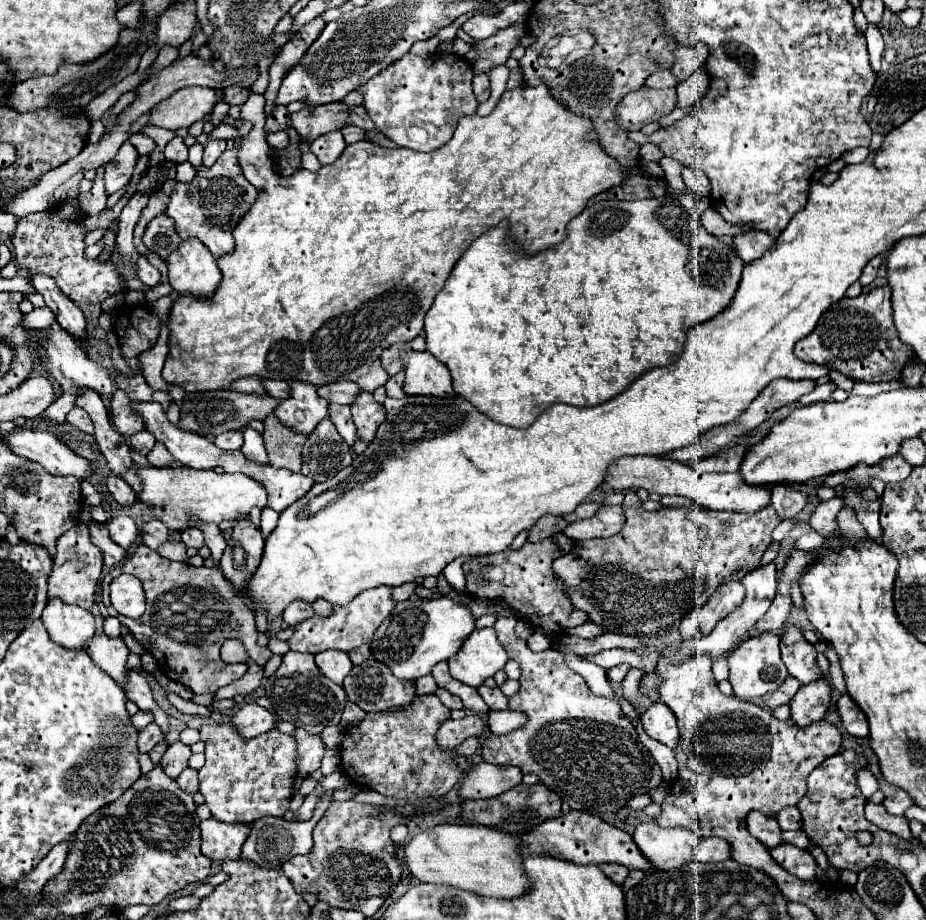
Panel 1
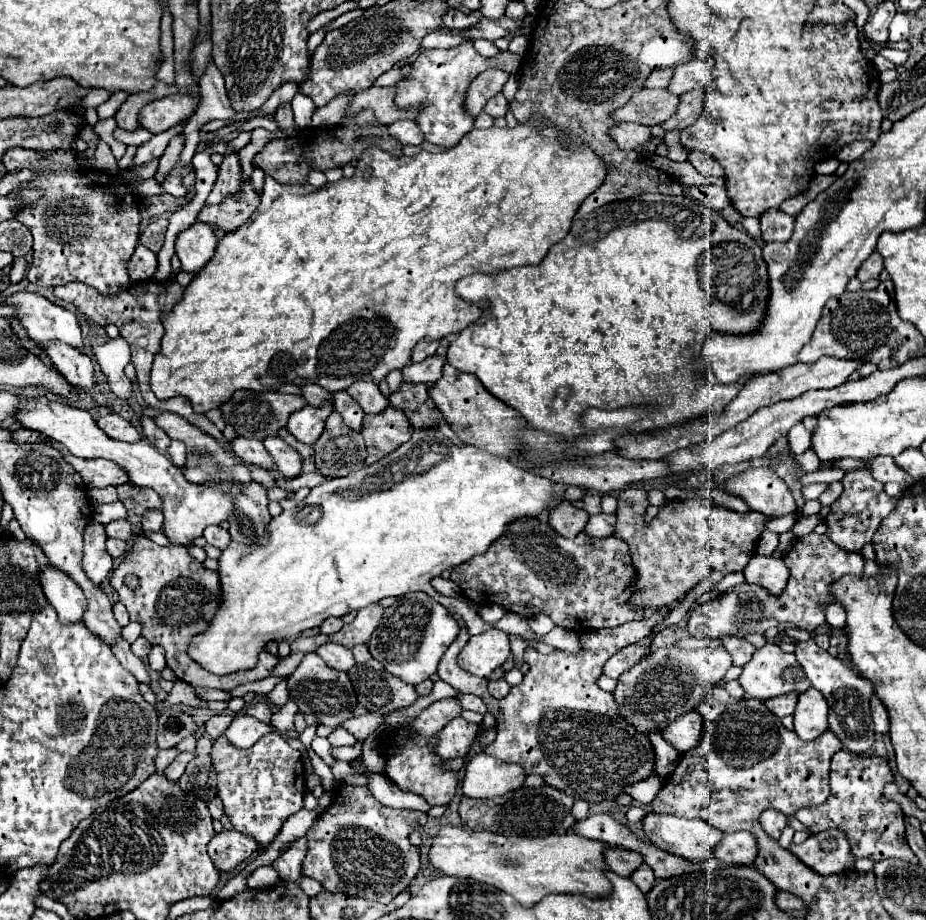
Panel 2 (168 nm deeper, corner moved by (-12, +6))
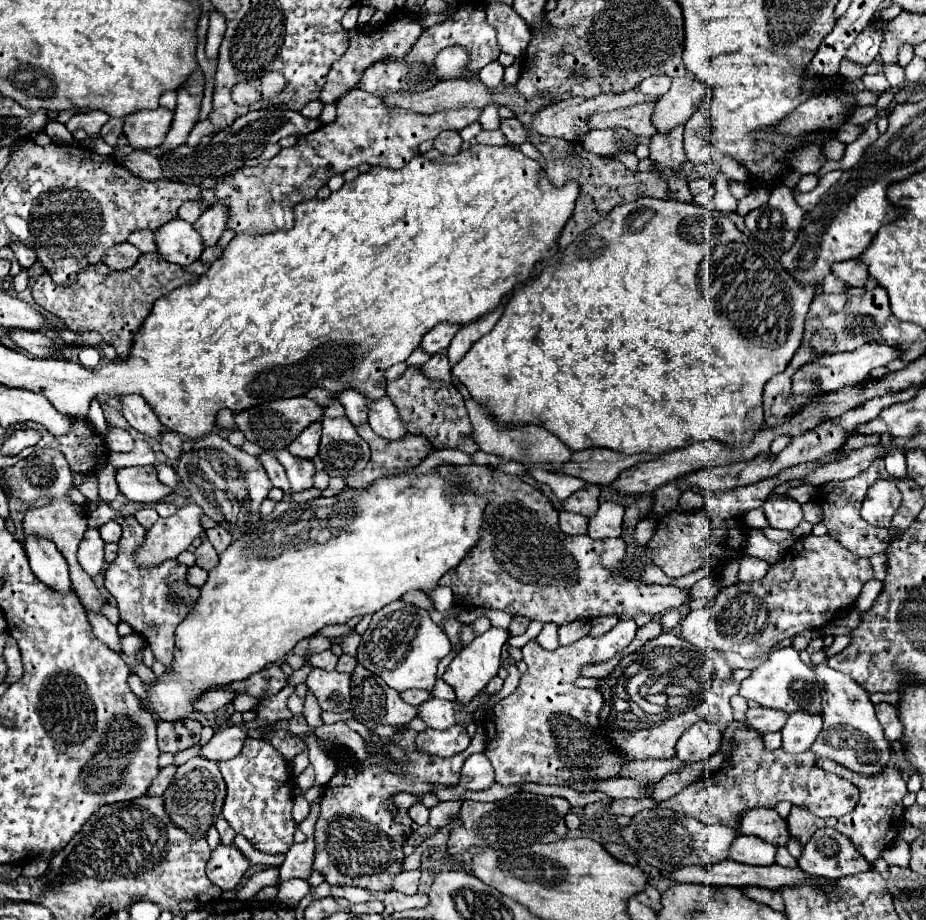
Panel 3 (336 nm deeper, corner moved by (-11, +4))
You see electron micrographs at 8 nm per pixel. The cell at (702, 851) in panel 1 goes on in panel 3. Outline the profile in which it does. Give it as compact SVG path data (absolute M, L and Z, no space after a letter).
M739 836L729 850L729 858L753 866L771 866L775 864L775 852L775 844L765 844L763 840L757 840L753 836Z

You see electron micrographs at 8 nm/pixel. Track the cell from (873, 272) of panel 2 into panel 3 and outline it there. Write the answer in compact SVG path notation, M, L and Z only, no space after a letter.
M847 260L847 262L835 262L831 264L831 274L841 278L847 286L863 288L869 274L865 272L865 266L859 260Z

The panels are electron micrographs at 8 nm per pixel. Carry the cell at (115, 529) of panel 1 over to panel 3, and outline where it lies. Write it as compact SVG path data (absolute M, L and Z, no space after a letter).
M115 520L103 524L103 526L99 528L99 532L101 532L101 538L103 538L105 542L119 542L119 538L121 538L121 526L119 526Z

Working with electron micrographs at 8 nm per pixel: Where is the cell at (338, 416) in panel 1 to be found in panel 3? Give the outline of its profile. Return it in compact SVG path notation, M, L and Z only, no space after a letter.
M345 390L339 394L339 402L345 406L347 418L357 426L367 422L367 412L369 412L369 400L359 392L359 390Z

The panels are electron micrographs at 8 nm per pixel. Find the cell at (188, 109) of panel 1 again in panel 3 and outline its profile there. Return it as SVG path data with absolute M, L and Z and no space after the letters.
M167 108L139 110L125 118L123 134L127 144L135 150L151 150L163 144L167 130L171 128L173 114Z

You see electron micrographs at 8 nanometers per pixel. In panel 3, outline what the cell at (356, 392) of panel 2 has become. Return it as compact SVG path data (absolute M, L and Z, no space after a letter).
M385 396L383 400L371 400L371 408L369 408L369 426L373 428L373 432L377 432L383 438L405 438L407 430L399 418L397 408L393 406L393 402L389 402L389 398Z

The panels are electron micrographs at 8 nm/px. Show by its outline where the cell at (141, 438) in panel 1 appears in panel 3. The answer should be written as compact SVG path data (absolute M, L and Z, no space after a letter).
M165 432L161 436L161 452L171 462L177 462L181 458L181 452L183 452L183 440L181 440L181 436L175 434L175 432Z

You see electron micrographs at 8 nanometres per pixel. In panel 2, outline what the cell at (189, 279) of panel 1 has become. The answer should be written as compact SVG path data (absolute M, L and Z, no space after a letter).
M196 222L184 230L176 240L176 254L182 262L182 270L196 274L216 254L216 234L210 226Z

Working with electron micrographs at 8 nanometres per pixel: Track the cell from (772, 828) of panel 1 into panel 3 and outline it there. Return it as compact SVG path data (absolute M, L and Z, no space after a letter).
M751 808L741 814L739 832L747 836L757 836L775 846L787 846L789 830L785 818L779 816L775 808Z

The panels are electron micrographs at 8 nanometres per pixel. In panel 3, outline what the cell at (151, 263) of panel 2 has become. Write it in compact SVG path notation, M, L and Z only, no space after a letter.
M121 242L121 244L113 246L109 252L105 252L105 256L101 260L111 270L127 270L137 262L137 258L139 258L137 248L133 248L133 244L129 244L129 242Z

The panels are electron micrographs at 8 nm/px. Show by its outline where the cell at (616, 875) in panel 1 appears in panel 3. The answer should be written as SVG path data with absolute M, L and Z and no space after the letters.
M605 844L605 850L607 850L613 858L617 858L617 860L621 860L621 862L627 862L627 864L637 864L635 854L633 854L627 846L623 846L623 844Z

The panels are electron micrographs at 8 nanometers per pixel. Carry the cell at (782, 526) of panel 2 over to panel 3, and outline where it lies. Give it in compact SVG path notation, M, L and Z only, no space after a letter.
M749 530L749 538L743 544L743 552L745 554L753 554L769 564L775 564L783 558L783 548L767 538L763 538L763 534L759 530Z

